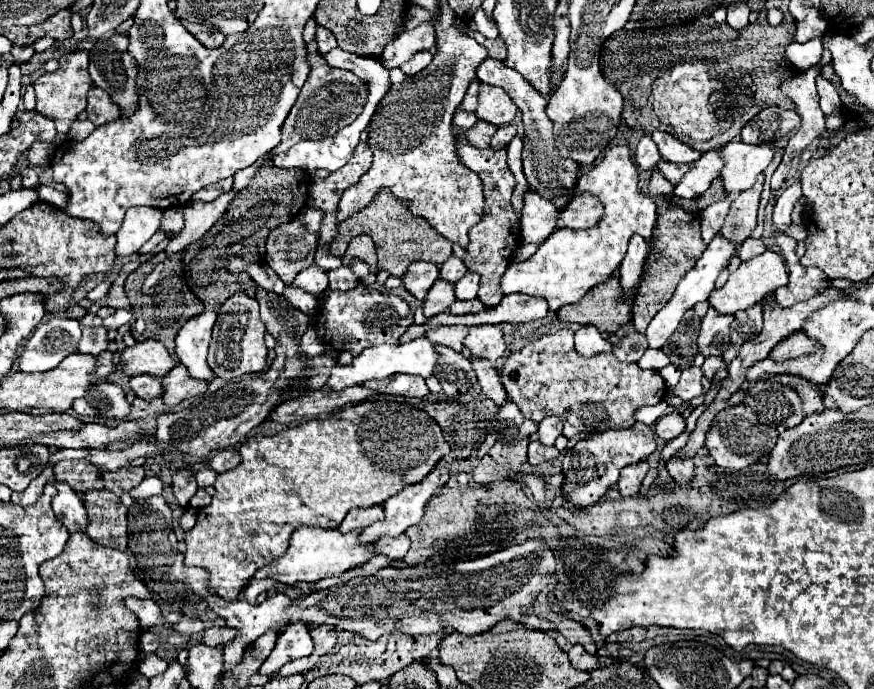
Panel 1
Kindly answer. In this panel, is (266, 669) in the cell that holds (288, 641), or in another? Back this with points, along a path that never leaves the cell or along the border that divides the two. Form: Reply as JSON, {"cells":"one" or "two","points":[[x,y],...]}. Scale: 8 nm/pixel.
{"cells":"one","points":[[279,655]]}

